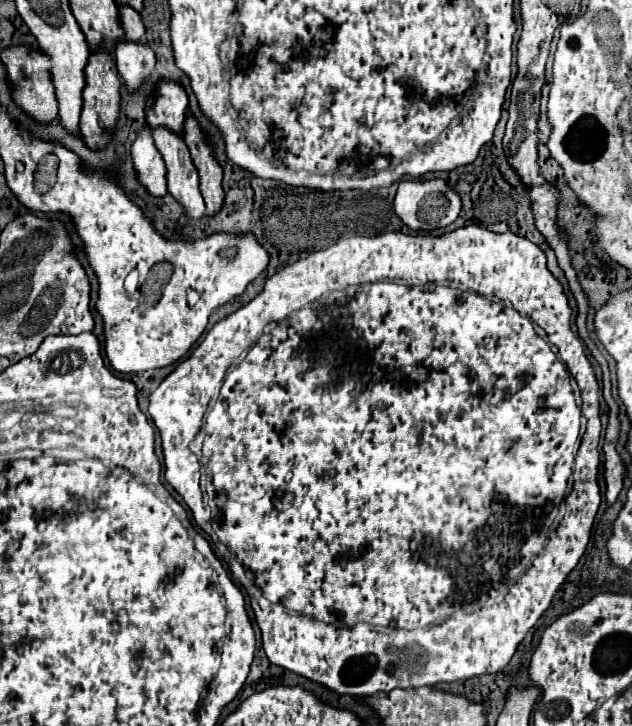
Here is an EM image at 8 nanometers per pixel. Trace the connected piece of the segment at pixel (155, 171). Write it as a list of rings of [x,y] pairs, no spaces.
[[[148,126],[142,128],[138,140],[132,144],[130,154],[138,182],[146,188],[150,196],[162,198],[166,194],[166,166],[162,164],[162,156],[158,156],[150,134],[152,130]]]

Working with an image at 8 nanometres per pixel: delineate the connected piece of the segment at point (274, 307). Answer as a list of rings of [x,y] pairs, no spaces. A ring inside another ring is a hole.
[[[470,224],[470,226],[464,226],[464,228],[458,228],[458,230],[454,230],[454,232],[448,232],[448,234],[442,234],[442,236],[406,236],[406,234],[402,234],[402,232],[388,232],[388,234],[380,234],[380,236],[374,236],[374,238],[364,238],[364,236],[352,236],[352,238],[344,238],[344,240],[340,240],[340,242],[338,242],[338,244],[334,244],[334,246],[330,246],[330,248],[326,248],[326,250],[320,250],[320,252],[314,252],[314,254],[310,254],[310,256],[308,256],[308,258],[302,258],[302,260],[298,260],[298,262],[294,262],[294,264],[290,264],[290,266],[286,266],[286,268],[282,268],[282,270],[280,270],[280,272],[276,272],[276,274],[274,274],[274,276],[270,276],[270,278],[268,278],[268,280],[266,280],[266,284],[264,284],[264,290],[262,290],[262,292],[260,292],[260,294],[258,294],[258,296],[256,296],[256,298],[254,298],[254,300],[250,300],[250,302],[248,302],[248,304],[246,304],[246,306],[242,306],[242,308],[240,308],[240,310],[236,310],[236,312],[234,312],[234,314],[230,314],[230,316],[228,316],[228,318],[224,318],[224,320],[220,320],[220,322],[218,322],[218,324],[214,324],[214,328],[212,328],[212,330],[210,330],[210,332],[208,332],[208,334],[206,334],[206,338],[204,338],[204,340],[202,340],[202,344],[200,344],[200,346],[198,346],[198,348],[196,348],[196,350],[194,350],[194,352],[192,352],[192,354],[190,354],[190,356],[188,356],[188,358],[186,358],[186,360],[184,360],[184,362],[180,362],[180,364],[178,364],[178,366],[176,366],[176,368],[174,368],[174,370],[172,370],[172,372],[170,372],[170,374],[168,374],[168,376],[166,376],[166,378],[164,378],[164,380],[162,380],[162,384],[160,384],[160,386],[158,386],[158,388],[156,388],[156,390],[154,390],[154,392],[152,392],[152,394],[150,394],[150,406],[148,406],[148,414],[150,414],[150,418],[152,418],[152,422],[154,422],[154,426],[156,426],[156,428],[158,428],[158,432],[160,432],[160,436],[162,436],[162,448],[164,448],[164,464],[166,464],[166,474],[164,474],[164,476],[166,476],[166,482],[168,482],[168,484],[170,484],[170,486],[172,486],[172,488],[174,488],[174,490],[176,490],[176,492],[178,492],[178,494],[180,494],[180,496],[182,496],[182,498],[184,498],[184,502],[186,502],[186,504],[188,504],[188,508],[190,508],[190,510],[192,510],[192,516],[194,516],[194,520],[196,520],[196,524],[198,524],[198,526],[200,526],[200,528],[202,528],[202,530],[204,530],[204,532],[206,532],[206,534],[210,534],[210,538],[212,538],[212,540],[214,540],[214,542],[216,542],[216,534],[218,534],[218,538],[220,538],[220,542],[224,542],[224,544],[226,544],[226,546],[228,546],[228,550],[232,550],[232,552],[234,552],[234,556],[236,556],[236,560],[238,560],[238,562],[240,562],[240,564],[234,564],[234,568],[236,568],[236,570],[238,570],[238,568],[240,568],[240,570],[242,570],[242,572],[238,572],[238,576],[236,576],[236,578],[238,578],[238,580],[240,580],[240,584],[242,584],[242,586],[244,586],[244,588],[246,588],[246,592],[248,592],[248,596],[250,596],[250,600],[252,600],[252,610],[254,610],[254,614],[256,614],[256,620],[258,620],[258,628],[260,628],[260,632],[262,632],[262,646],[264,646],[264,652],[266,652],[266,656],[268,656],[268,660],[270,660],[270,662],[272,662],[272,664],[276,664],[276,666],[282,666],[282,668],[286,668],[286,670],[290,670],[290,672],[296,672],[296,674],[300,674],[300,676],[304,676],[304,678],[308,678],[308,680],[312,680],[312,682],[318,682],[318,684],[322,684],[322,686],[326,686],[326,688],[328,688],[328,690],[334,690],[334,692],[338,692],[338,694],[350,694],[350,696],[372,696],[372,694],[376,694],[376,692],[390,692],[390,690],[394,690],[394,688],[420,688],[420,686],[432,686],[432,684],[440,684],[440,682],[454,682],[454,680],[468,680],[468,678],[472,678],[472,676],[480,676],[480,674],[490,674],[490,672],[498,672],[498,670],[502,670],[502,668],[504,668],[504,666],[506,666],[506,664],[508,664],[508,662],[510,662],[510,658],[512,658],[512,656],[514,656],[514,652],[516,652],[516,648],[518,648],[518,644],[520,644],[520,642],[522,642],[522,640],[524,640],[524,636],[526,636],[526,634],[528,634],[528,630],[530,630],[530,628],[532,628],[532,626],[534,626],[534,624],[536,624],[536,622],[538,622],[538,618],[540,618],[540,616],[542,616],[542,614],[544,614],[544,610],[546,610],[546,608],[548,608],[548,606],[550,606],[550,602],[552,602],[552,596],[554,596],[554,594],[556,594],[556,590],[558,590],[558,588],[560,588],[560,586],[562,586],[562,582],[564,582],[564,580],[566,580],[566,576],[568,576],[568,572],[570,572],[570,570],[572,570],[572,568],[574,568],[574,566],[576,566],[576,564],[578,564],[578,560],[580,560],[580,556],[582,556],[582,554],[584,554],[584,550],[586,550],[586,546],[588,546],[588,540],[590,540],[590,530],[592,530],[592,524],[594,524],[594,516],[596,516],[596,512],[598,512],[598,506],[600,506],[600,488],[598,488],[598,480],[596,480],[596,474],[598,474],[598,464],[600,464],[600,456],[598,456],[598,442],[600,442],[600,432],[602,432],[602,424],[600,424],[600,410],[598,410],[598,398],[600,398],[600,388],[598,388],[598,382],[596,382],[596,376],[594,376],[594,370],[592,370],[592,364],[590,364],[590,360],[588,360],[588,358],[586,358],[586,354],[584,354],[584,342],[582,342],[582,340],[580,340],[580,338],[578,338],[578,336],[576,336],[576,334],[574,334],[574,332],[572,332],[572,328],[570,328],[570,306],[568,306],[568,300],[566,300],[566,296],[564,296],[564,292],[562,292],[562,286],[560,286],[560,284],[558,284],[558,280],[556,280],[556,278],[554,278],[554,276],[552,276],[552,274],[550,274],[550,270],[548,270],[548,268],[546,268],[546,256],[544,256],[544,252],[542,252],[542,250],[540,250],[540,248],[538,248],[538,246],[536,246],[536,244],[532,244],[532,242],[530,242],[530,240],[526,240],[526,238],[520,238],[520,236],[516,236],[516,234],[512,234],[512,232],[506,232],[506,234],[496,234],[496,232],[490,232],[490,230],[486,230],[486,228],[480,228],[480,226],[476,226],[476,224]],[[536,326],[540,326],[540,328],[544,328],[544,332],[546,332],[546,334],[548,334],[548,340],[550,340],[550,342],[552,342],[552,344],[554,344],[554,346],[556,346],[556,348],[558,348],[558,354],[560,354],[560,358],[562,358],[562,360],[566,360],[566,364],[568,364],[568,368],[570,368],[570,372],[572,372],[572,376],[574,376],[574,380],[576,380],[576,383],[577,383],[577,384],[578,384],[578,388],[579,388],[579,389],[580,389],[580,392],[581,392],[581,397],[582,397],[582,400],[584,400],[584,404],[582,404],[582,410],[584,410],[584,416],[586,416],[586,418],[588,418],[588,426],[586,426],[586,432],[584,432],[584,436],[582,436],[582,448],[580,448],[580,450],[578,450],[578,434],[580,434],[580,408],[578,408],[578,406],[576,406],[576,402],[574,402],[574,394],[572,394],[572,386],[570,386],[570,374],[568,374],[568,370],[566,370],[566,368],[564,368],[564,364],[562,364],[562,362],[560,362],[560,360],[558,360],[558,356],[556,356],[556,354],[554,354],[554,352],[552,352],[552,348],[550,348],[550,344],[548,344],[548,342],[546,342],[546,340],[544,340],[544,338],[542,338],[542,336],[540,336],[540,334],[538,334],[538,328],[536,328]],[[570,476],[573,476],[573,486],[572,486],[572,490],[571,490],[571,492],[570,492],[570,493],[569,493],[569,495],[568,495],[568,496],[567,496],[567,497],[566,497],[566,494],[568,494],[568,482],[570,482]],[[562,502],[564,502],[564,503],[565,503],[565,505],[566,505],[566,513],[565,513],[565,514],[564,514],[564,518],[562,518],[562,522],[560,522],[560,526],[558,526],[558,528],[556,528],[556,530],[554,530],[554,532],[552,532],[552,526],[554,526],[554,522],[556,522],[556,516],[558,516],[558,510],[560,510],[560,504],[562,504]]]

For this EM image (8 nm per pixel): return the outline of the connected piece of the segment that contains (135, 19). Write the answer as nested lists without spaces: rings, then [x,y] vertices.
[[[120,8],[120,20],[122,20],[122,28],[126,30],[126,38],[130,42],[142,42],[146,28],[140,20],[140,14],[134,12],[132,8]]]

